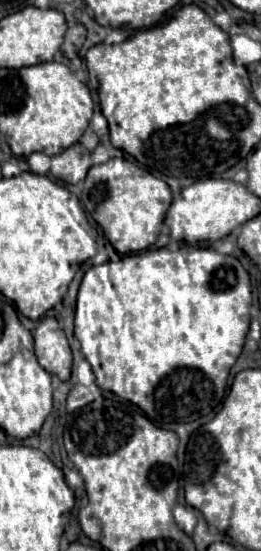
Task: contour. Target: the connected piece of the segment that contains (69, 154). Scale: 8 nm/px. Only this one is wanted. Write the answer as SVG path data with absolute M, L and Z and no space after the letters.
M73 144L51 160L51 174L67 184L77 184L87 176L87 170L93 166L91 154L81 144Z

